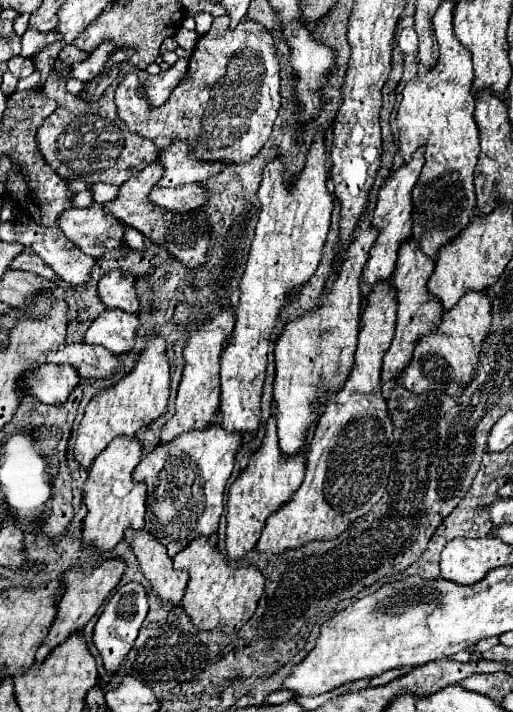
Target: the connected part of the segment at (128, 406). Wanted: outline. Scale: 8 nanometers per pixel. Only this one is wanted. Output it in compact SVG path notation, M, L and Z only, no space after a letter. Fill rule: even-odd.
M148 338L148 346L144 354L138 356L136 368L124 376L116 386L102 390L96 398L90 400L86 406L84 418L80 422L78 438L74 444L74 458L76 462L88 470L94 458L116 438L116 436L130 436L136 438L140 430L150 426L154 420L168 412L168 398L170 398L170 370L166 362L164 342L162 338Z

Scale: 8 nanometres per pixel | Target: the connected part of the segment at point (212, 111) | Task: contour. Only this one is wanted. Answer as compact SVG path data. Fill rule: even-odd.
M228 16L216 18L210 32L198 40L188 72L172 92L170 102L158 108L150 106L138 76L134 72L124 76L116 88L116 106L130 130L152 140L158 148L170 146L176 138L190 140L194 154L226 160L226 164L250 162L262 150L280 110L280 70L274 40L262 24L250 18L244 18L236 28L228 24Z

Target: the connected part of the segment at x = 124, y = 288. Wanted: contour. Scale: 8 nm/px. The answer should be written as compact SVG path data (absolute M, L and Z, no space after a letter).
M114 270L98 282L98 292L108 308L120 308L128 314L138 314L140 300L136 296L134 284L136 276L122 270Z

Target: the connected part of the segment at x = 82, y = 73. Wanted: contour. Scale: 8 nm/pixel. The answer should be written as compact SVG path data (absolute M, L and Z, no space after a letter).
M111 41L101 43L87 59L71 66L72 77L83 82L93 79L104 69L109 55L114 50L115 45Z

